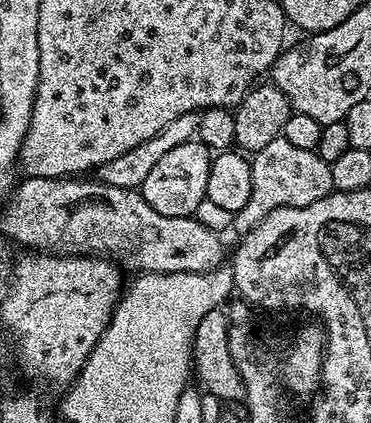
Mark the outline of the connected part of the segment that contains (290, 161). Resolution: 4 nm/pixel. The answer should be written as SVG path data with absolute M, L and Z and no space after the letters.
M279 136L268 143L251 157L251 199L243 211L232 214L231 221L238 229L238 234L249 233L271 211L279 207L307 207L315 203L315 199L323 199L334 192L330 162L324 161L316 151L303 151L303 147L295 147L287 143L287 139Z

